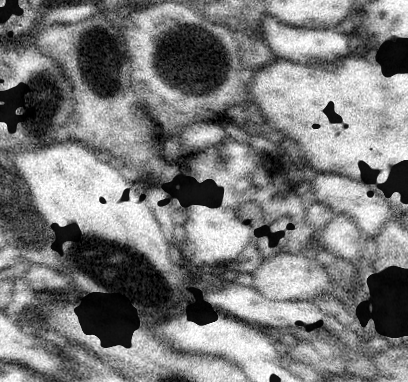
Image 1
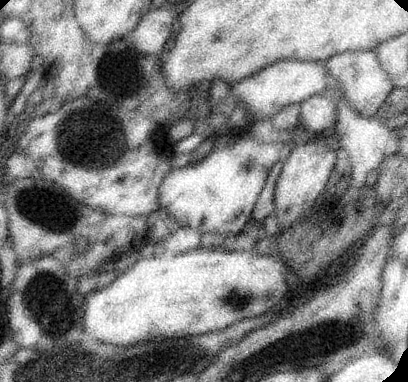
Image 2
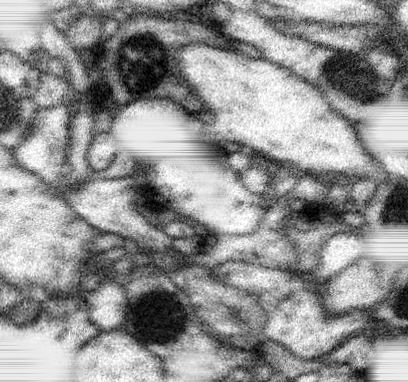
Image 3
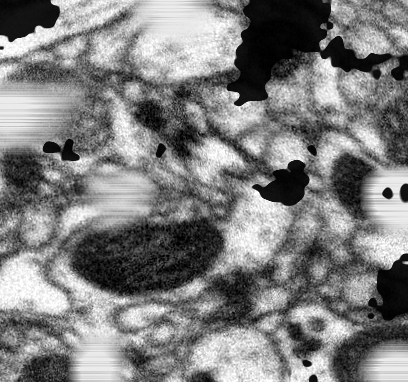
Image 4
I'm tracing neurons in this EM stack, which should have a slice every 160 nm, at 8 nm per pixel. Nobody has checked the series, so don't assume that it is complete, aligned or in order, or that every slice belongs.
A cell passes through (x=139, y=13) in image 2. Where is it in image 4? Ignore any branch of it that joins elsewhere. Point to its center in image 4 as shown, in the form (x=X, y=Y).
(x=235, y=366)

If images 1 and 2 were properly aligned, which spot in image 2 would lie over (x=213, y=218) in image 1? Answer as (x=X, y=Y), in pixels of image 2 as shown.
(x=223, y=200)

